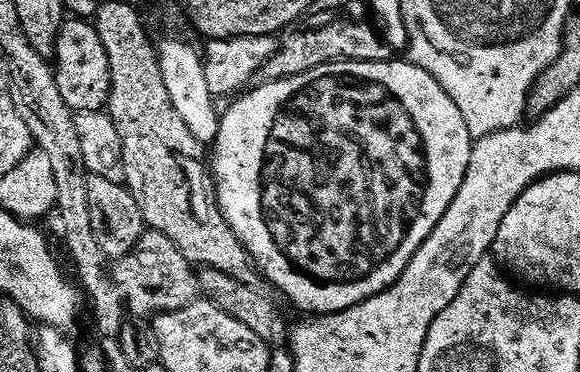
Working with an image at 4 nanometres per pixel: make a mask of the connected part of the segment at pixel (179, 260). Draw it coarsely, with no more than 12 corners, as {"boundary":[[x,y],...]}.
{"boundary":[[148,229],[111,266],[125,316],[173,313],[198,281],[166,235]]}

